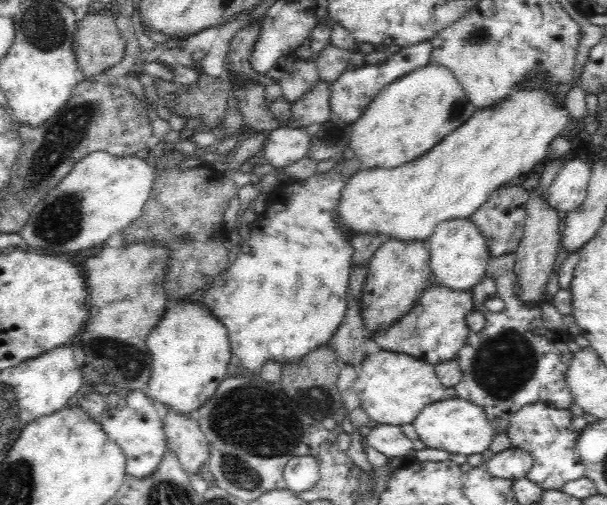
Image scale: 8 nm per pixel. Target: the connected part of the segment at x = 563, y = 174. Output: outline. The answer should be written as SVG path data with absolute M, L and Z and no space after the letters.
M574 158L564 162L548 188L547 200L555 210L570 212L586 198L590 161Z

